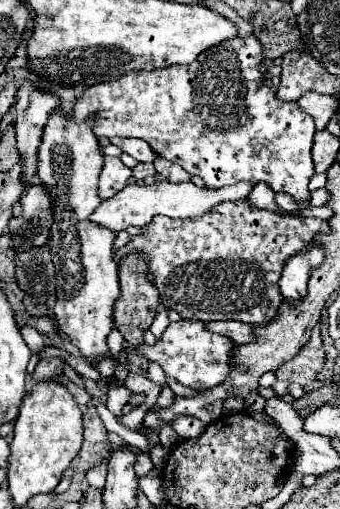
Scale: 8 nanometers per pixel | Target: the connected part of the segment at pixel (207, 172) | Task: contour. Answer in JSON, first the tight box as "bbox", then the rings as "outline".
{"bbox":[73,34,315,202],"outline":[[[253,34],[247,38],[235,36],[207,48],[189,66],[129,72],[113,82],[85,88],[73,106],[73,120],[81,122],[93,118],[93,134],[97,138],[141,138],[157,156],[179,164],[191,176],[199,176],[209,188],[221,188],[221,144],[233,144],[233,184],[245,180],[265,182],[273,192],[287,192],[297,202],[303,202],[311,198],[307,184],[315,174],[311,160],[315,124],[309,114],[299,110],[297,102],[279,102],[275,98],[273,88],[265,84],[261,62],[261,42]]]}

